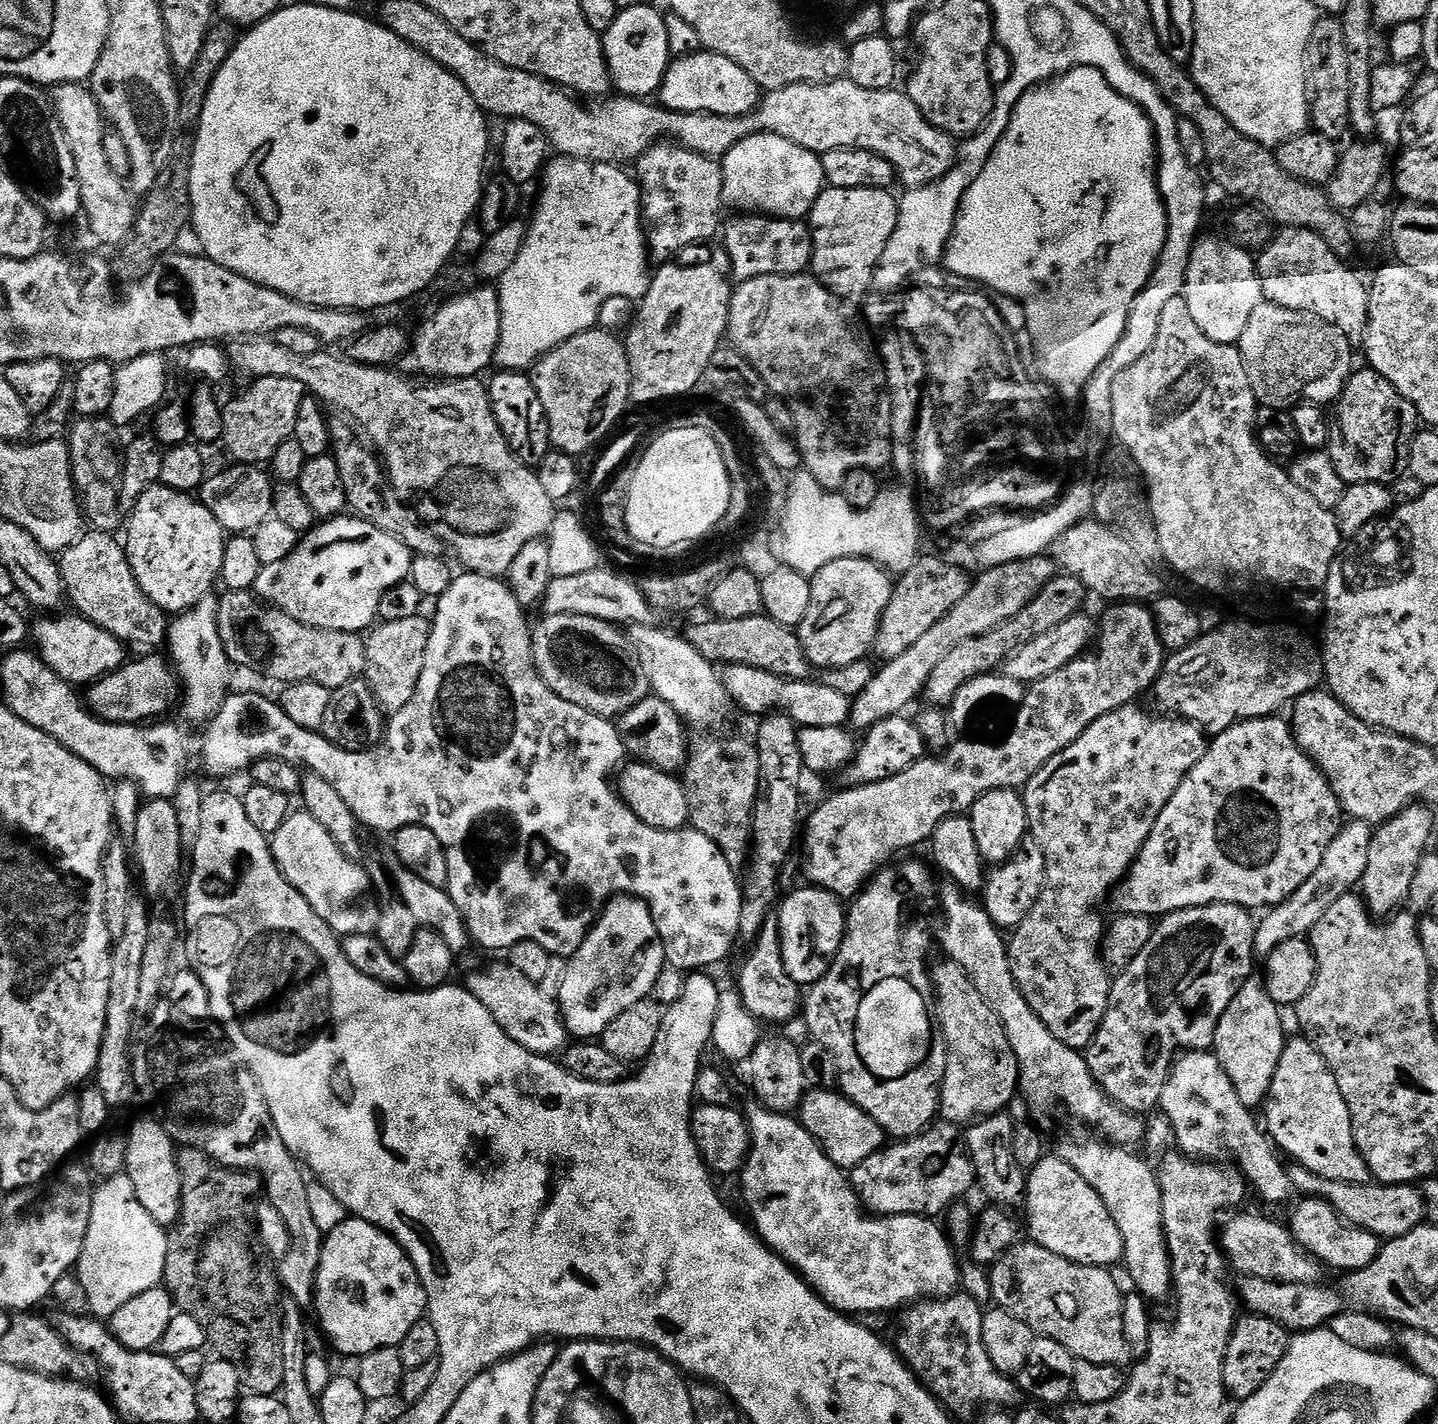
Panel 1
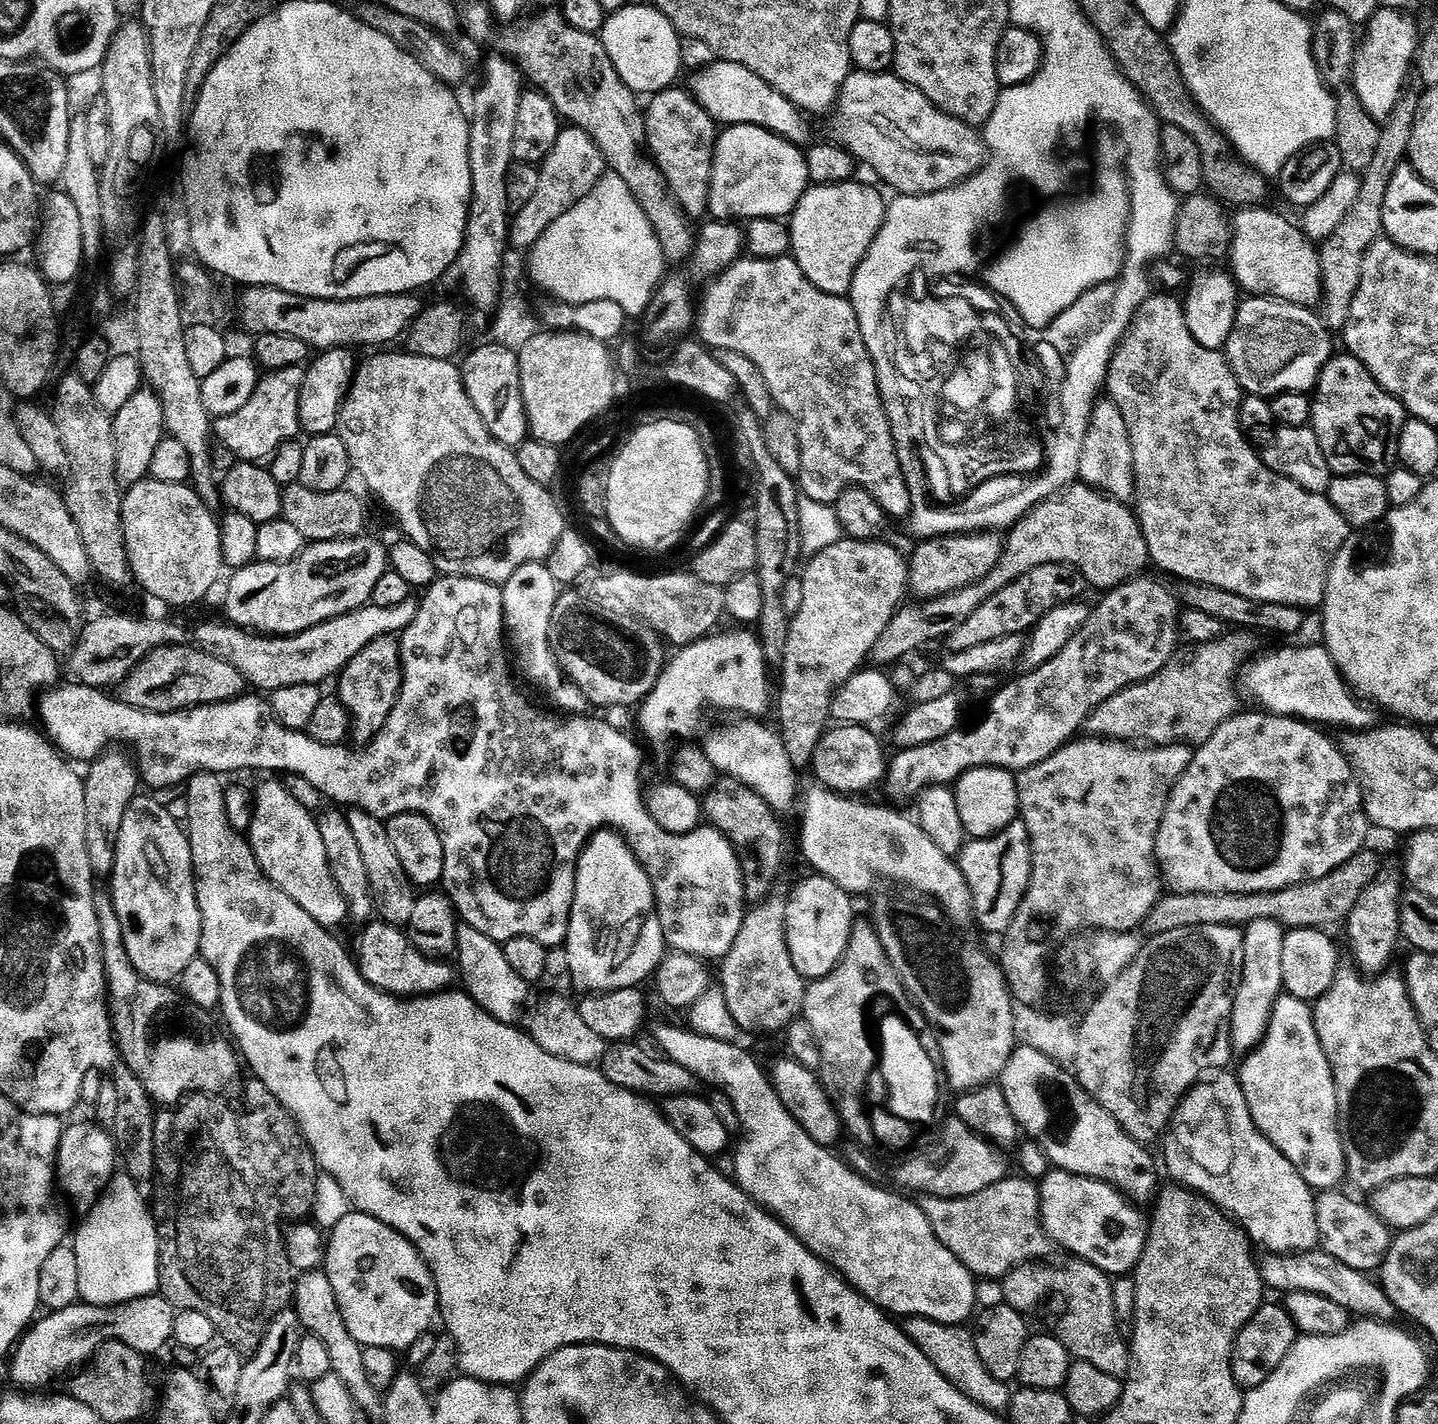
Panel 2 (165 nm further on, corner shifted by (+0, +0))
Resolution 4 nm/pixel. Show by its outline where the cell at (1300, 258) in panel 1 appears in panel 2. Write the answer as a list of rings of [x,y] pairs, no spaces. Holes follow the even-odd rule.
[[[1244,206],[1237,216],[1230,220],[1232,232],[1231,275],[1243,291],[1248,291],[1249,297],[1269,296],[1272,300],[1294,302],[1303,308],[1315,309],[1320,302],[1320,253],[1317,245],[1304,235],[1304,229],[1299,223],[1287,220],[1280,212],[1271,212],[1264,206]]]

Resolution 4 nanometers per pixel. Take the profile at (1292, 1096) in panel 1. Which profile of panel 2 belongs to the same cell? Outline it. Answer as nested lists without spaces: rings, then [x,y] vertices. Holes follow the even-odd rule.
[[[1281,995],[1272,1007],[1264,1039],[1243,1057],[1244,1065],[1238,1071],[1238,1079],[1256,1129],[1294,1165],[1313,1190],[1329,1190],[1335,1189],[1340,1179],[1345,1179],[1344,1147],[1340,1137],[1338,1098],[1332,1067],[1318,1042],[1312,1010],[1313,1005],[1309,1001]]]

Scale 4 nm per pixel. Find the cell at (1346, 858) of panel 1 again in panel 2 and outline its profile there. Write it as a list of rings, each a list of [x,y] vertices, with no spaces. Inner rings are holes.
[[[1270,918],[1250,922],[1243,929],[1242,978],[1234,998],[1234,1010],[1230,1021],[1230,1044],[1237,1053],[1250,1052],[1264,1039],[1264,1031],[1268,1028],[1272,1007],[1279,999],[1284,986],[1282,982],[1282,942],[1285,931],[1282,925]]]

